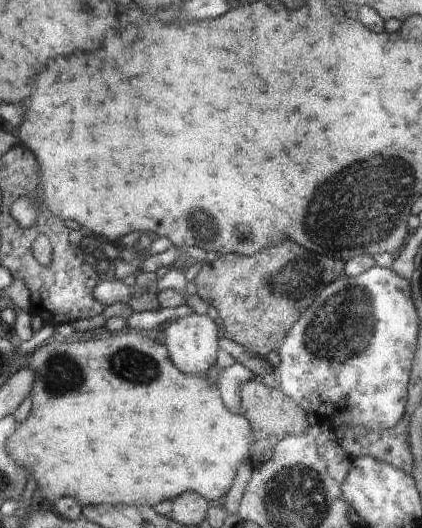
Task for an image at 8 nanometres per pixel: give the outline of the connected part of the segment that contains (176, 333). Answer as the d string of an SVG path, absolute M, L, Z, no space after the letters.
M192 312L174 320L166 329L166 344L178 369L196 376L205 375L215 365L217 325L207 315Z

